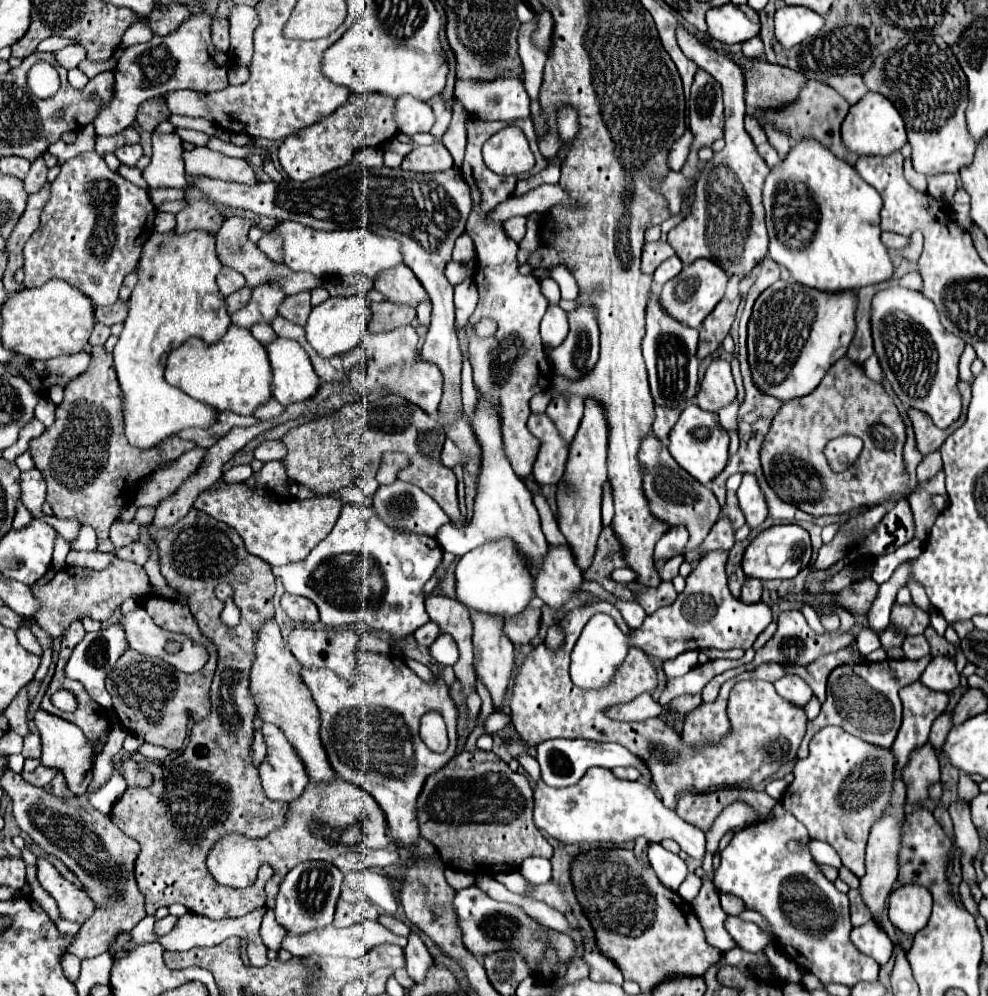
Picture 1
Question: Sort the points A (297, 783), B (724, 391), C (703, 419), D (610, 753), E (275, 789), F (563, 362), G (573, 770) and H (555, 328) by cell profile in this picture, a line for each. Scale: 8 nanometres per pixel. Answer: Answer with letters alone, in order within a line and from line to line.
A E
B
C
D G
F
H

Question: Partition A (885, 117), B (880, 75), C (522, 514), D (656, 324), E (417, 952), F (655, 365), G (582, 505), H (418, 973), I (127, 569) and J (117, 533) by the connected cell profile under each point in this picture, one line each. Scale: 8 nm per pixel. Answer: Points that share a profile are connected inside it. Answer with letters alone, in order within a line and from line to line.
A
B
C
D F
E H
G
I
J

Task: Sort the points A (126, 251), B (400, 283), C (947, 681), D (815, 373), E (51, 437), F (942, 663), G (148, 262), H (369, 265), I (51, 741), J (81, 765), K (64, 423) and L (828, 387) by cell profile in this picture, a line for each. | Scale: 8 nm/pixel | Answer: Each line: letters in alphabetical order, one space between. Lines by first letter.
A
B
C F
D
E K
G
H
I J
L

